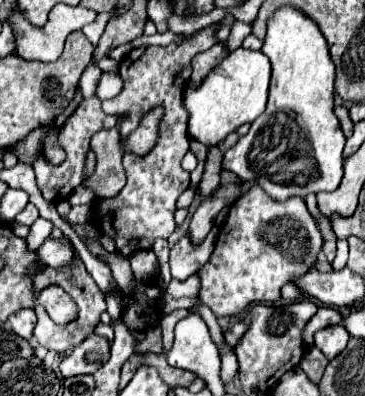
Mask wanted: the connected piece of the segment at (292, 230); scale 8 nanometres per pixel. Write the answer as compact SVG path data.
M252 186L248 194L240 196L240 200L236 200L236 204L230 208L210 260L198 270L198 298L188 300L164 294L160 300L162 316L178 308L192 310L198 304L208 306L216 316L236 316L254 302L280 300L280 288L288 284L292 276L308 272L308 268L314 266L320 250L322 234L316 220L310 216L304 198L292 196L278 202L260 186Z

